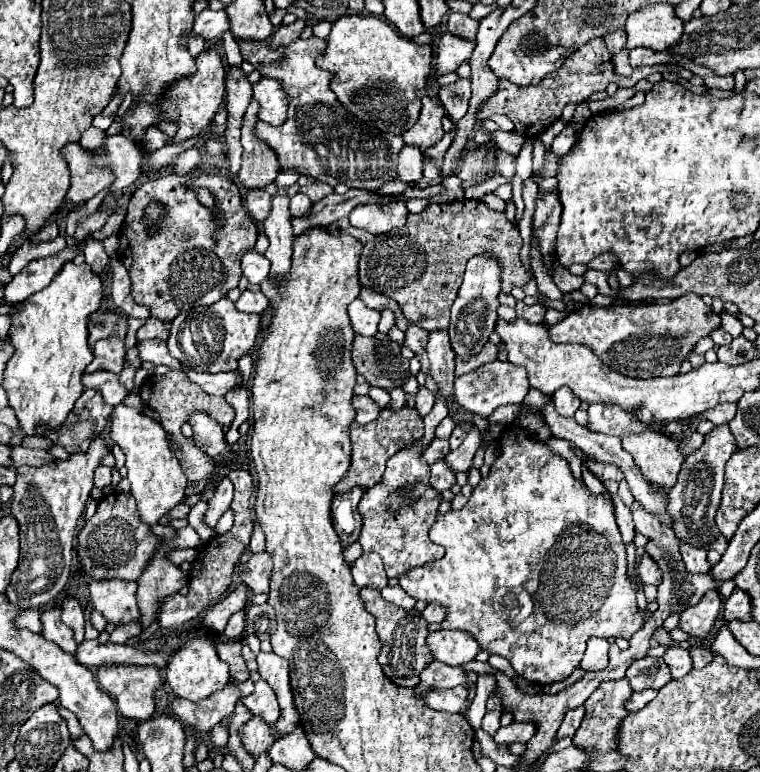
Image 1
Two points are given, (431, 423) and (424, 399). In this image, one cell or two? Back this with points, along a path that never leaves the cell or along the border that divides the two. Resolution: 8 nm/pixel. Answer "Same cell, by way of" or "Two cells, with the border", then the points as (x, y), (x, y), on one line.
Two cells, with the border (423, 419), (432, 411), (432, 408), (435, 404), (436, 396)

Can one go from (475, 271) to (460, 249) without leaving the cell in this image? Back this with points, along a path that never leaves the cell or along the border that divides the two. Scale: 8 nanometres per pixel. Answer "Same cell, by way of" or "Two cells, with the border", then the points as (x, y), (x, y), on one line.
Two cells, with the border (448, 331), (451, 309), (462, 285), (468, 260), (472, 256), (477, 256), (479, 253), (490, 253), (501, 261), (503, 270), (501, 292)

